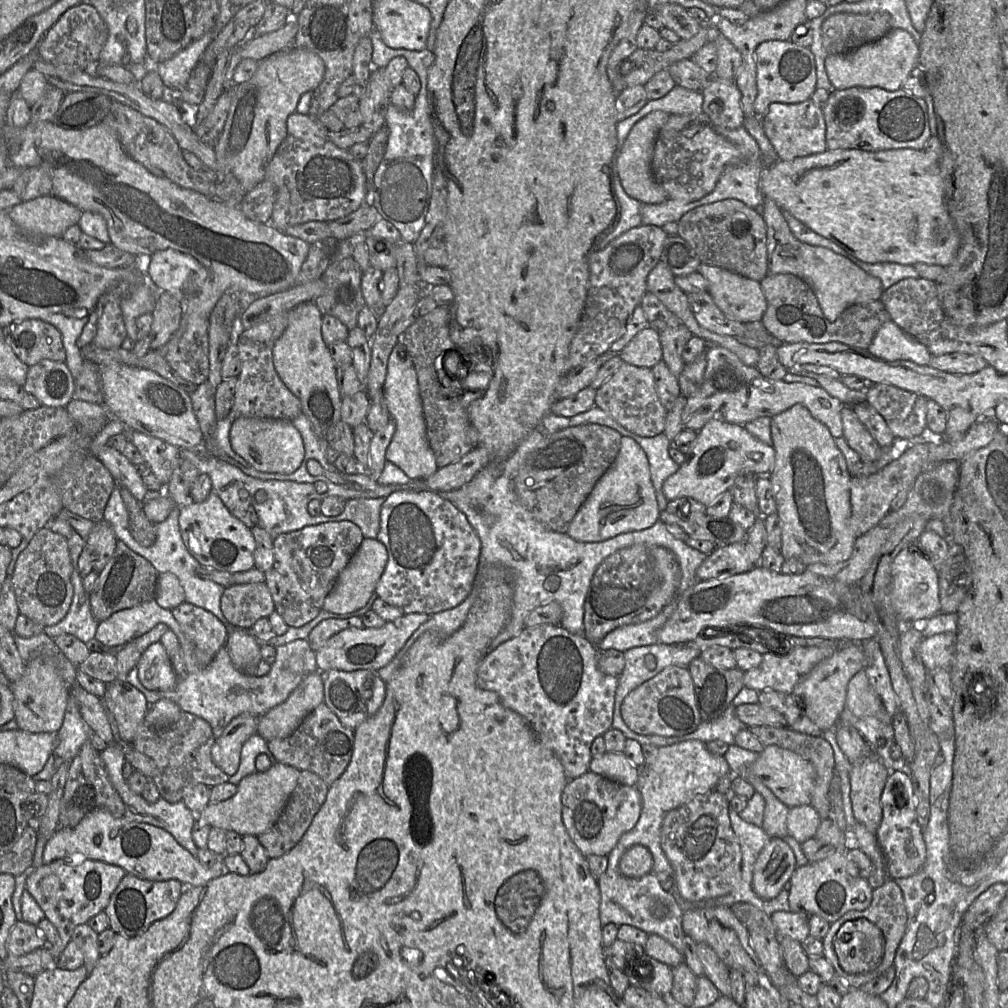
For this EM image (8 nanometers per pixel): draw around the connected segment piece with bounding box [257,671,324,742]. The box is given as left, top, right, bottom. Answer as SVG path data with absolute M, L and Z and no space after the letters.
M320 671L307 675L281 704L257 719L257 734L267 742L291 735L302 720L324 701Z

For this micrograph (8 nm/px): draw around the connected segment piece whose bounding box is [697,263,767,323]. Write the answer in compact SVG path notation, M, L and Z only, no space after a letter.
M704 263L697 271L708 281L708 292L727 317L744 323L762 320L767 301L759 281Z

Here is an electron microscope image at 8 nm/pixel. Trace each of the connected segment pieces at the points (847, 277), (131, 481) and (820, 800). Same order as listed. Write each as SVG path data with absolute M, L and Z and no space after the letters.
M764 199L761 214L767 227L767 274L790 273L808 283L817 297L824 316L829 321L835 321L853 304L880 299L884 289L879 278L870 275L847 257L828 248L809 245L798 240L790 230L781 209L772 199Z
M103 446L97 452L96 458L109 470L116 486L128 489L138 501L143 502L160 495L159 492L147 489L134 465L121 452Z
M760 725L748 728L752 732L752 734L754 734L764 746L775 745L786 748L799 754L812 764L816 773L816 782L811 793L809 804L817 811L817 813L822 819L829 818L830 817L829 789L831 779L833 778L835 773L835 767L833 748L829 743L828 739L822 735L820 736L807 735L784 726Z

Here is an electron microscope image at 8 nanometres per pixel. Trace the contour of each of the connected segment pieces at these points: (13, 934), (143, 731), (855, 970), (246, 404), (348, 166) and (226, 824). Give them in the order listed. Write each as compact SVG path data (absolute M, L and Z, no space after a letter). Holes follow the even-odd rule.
M16 921L6 941L8 956L22 956L45 947L46 941L37 926Z
M182 711L178 721L167 727L150 727L144 720L132 745L155 762L152 781L160 796L170 803L176 803L182 801L184 789L190 785L204 784L211 788L228 782L229 776L212 761L211 748L214 741L211 726L206 720Z
M893 879L873 889L872 900L865 910L851 910L830 923L822 939L823 957L846 980L850 988L862 985L879 976L894 964L896 951L905 934L908 916L901 888ZM849 935L849 939L845 939Z
M289 311L277 314L270 319L244 330L236 341L241 360L241 371L237 376L234 403L229 417L259 417L291 421L302 414L300 400L287 388L279 377L273 362L275 342L285 331Z
M293 112L287 119L286 136L268 162L264 180L276 187L270 224L284 232L290 226L310 221L334 221L358 210L368 200L366 175L362 160L354 158L348 150L338 148L328 139L328 129L319 118Z
M275 762L265 772L255 772L241 779L237 791L228 800L208 804L197 813L197 820L210 827L234 831L241 836L257 836L268 831L278 820L294 790L300 771L292 766Z

